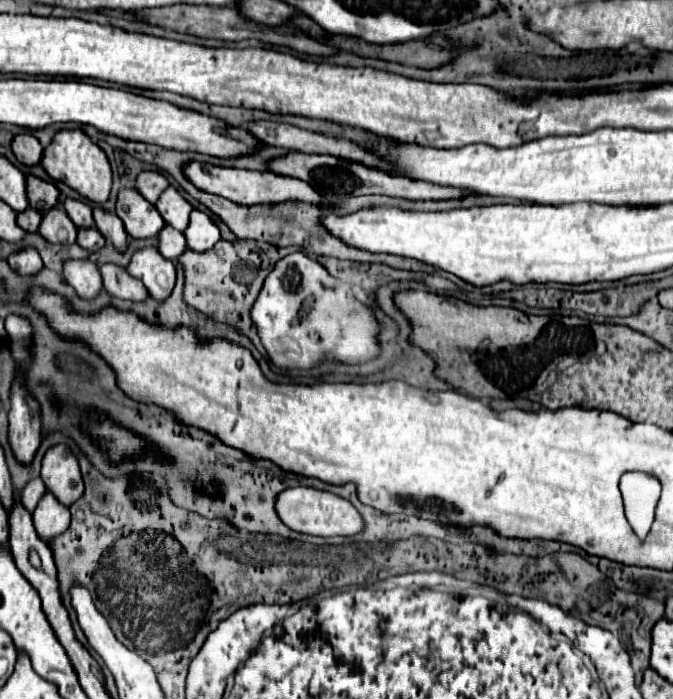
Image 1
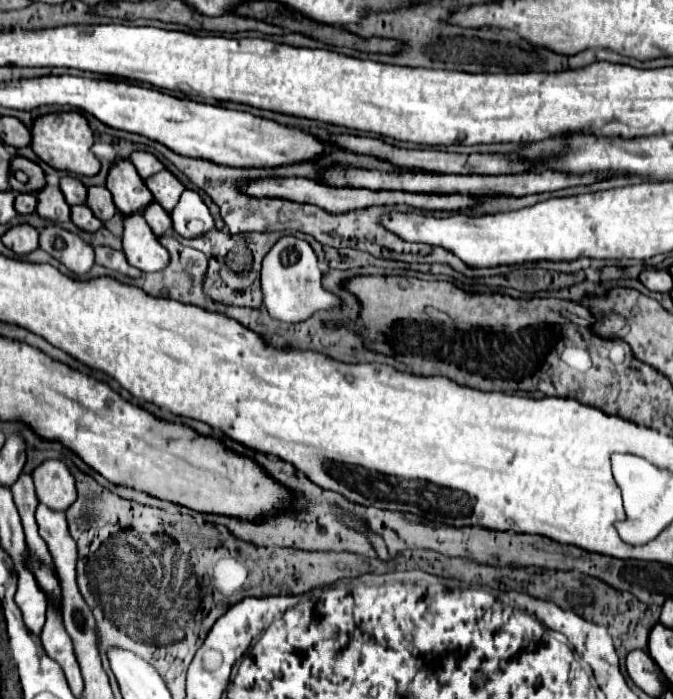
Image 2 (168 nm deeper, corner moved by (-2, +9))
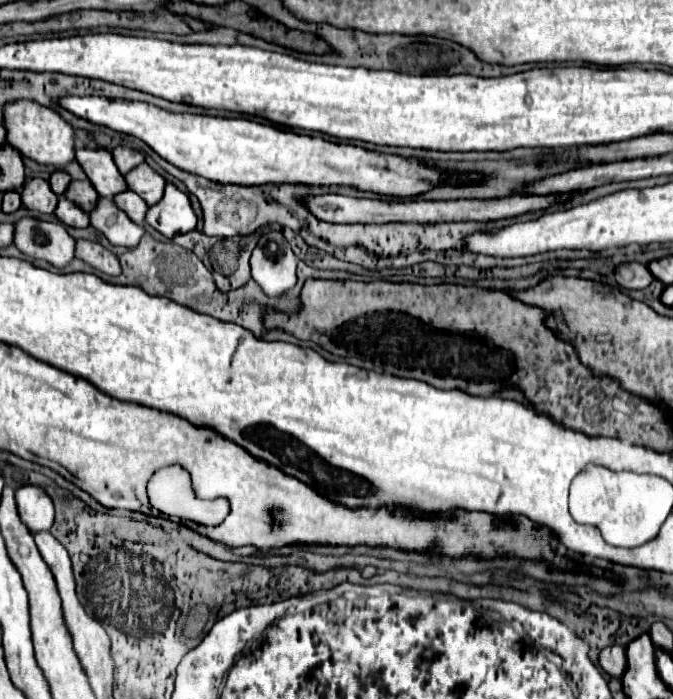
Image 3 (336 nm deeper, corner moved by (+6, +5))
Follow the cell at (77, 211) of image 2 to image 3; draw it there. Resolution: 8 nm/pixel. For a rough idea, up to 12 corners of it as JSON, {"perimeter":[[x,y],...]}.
{"perimeter":[[61,198],[55,216],[73,228],[87,228],[89,214]]}

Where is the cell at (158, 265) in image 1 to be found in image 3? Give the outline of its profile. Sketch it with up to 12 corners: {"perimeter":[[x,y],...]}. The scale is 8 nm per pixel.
{"perimeter":[[99,198],[91,226],[113,246],[135,248],[145,228]]}

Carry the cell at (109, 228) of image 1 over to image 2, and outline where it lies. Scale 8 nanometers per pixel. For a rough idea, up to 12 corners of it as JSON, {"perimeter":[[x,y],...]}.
{"perimeter":[[105,186],[87,188],[85,204],[101,222],[117,212]]}

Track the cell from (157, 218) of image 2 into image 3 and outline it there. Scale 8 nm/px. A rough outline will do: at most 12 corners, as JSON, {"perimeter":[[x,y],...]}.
{"perimeter":[[135,192],[113,200],[133,222],[145,224],[149,206]]}

